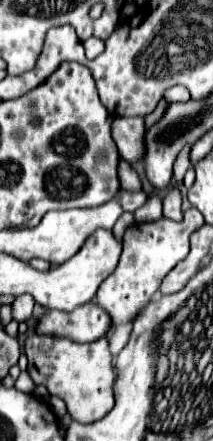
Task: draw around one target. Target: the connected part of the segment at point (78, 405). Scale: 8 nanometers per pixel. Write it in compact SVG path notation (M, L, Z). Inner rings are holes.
M30 336L26 340L28 372L36 384L44 384L50 396L58 396L66 402L68 414L80 424L92 424L104 418L114 406L114 378L112 354L108 350L108 340L100 338L88 344L72 342L68 338L52 336Z

